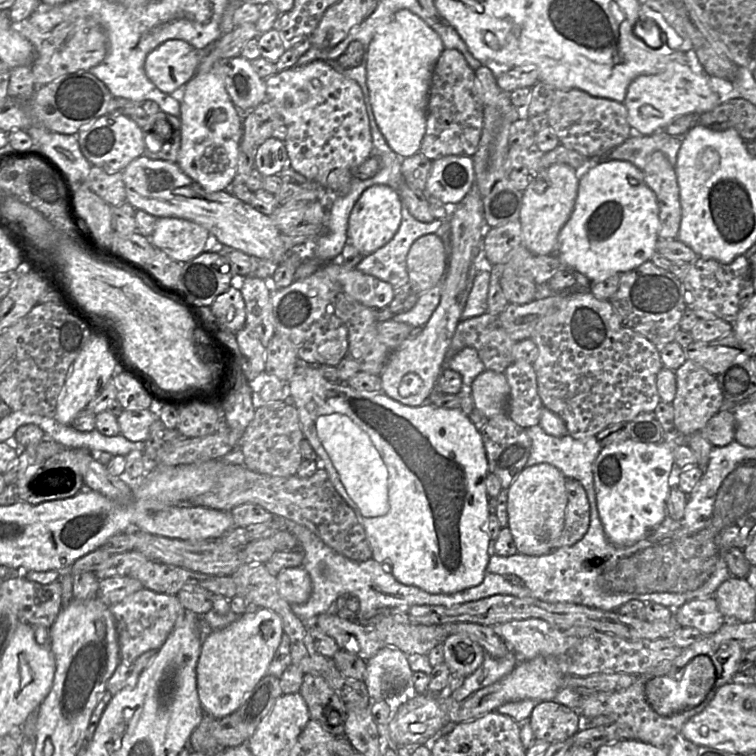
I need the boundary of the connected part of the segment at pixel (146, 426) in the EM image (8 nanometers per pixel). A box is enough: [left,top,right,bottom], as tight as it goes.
[117,405,157,443]

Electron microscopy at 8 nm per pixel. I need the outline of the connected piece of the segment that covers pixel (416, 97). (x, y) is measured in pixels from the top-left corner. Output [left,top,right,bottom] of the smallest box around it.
[366,9,444,159]

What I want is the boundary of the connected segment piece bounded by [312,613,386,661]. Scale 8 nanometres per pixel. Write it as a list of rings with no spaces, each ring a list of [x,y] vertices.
[[[327,613],[317,616],[312,623],[332,637],[340,649],[365,661],[386,646],[378,638],[375,625],[353,623]]]

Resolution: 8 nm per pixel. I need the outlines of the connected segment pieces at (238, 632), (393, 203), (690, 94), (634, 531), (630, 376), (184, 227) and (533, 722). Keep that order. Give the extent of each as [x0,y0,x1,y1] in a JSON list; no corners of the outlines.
[[196,608,284,719],[348,185,402,256],[624,61,720,136],[593,434,677,546],[529,291,664,440],[149,217,220,263],[528,700,584,744]]

